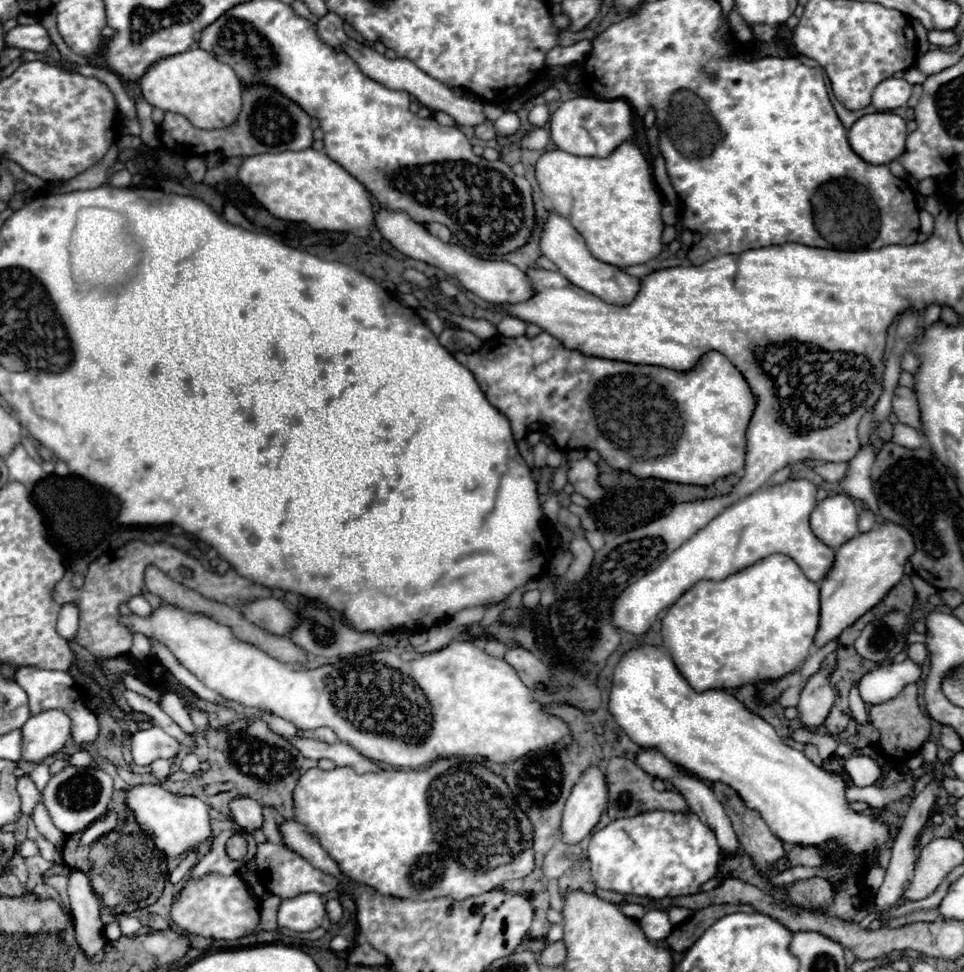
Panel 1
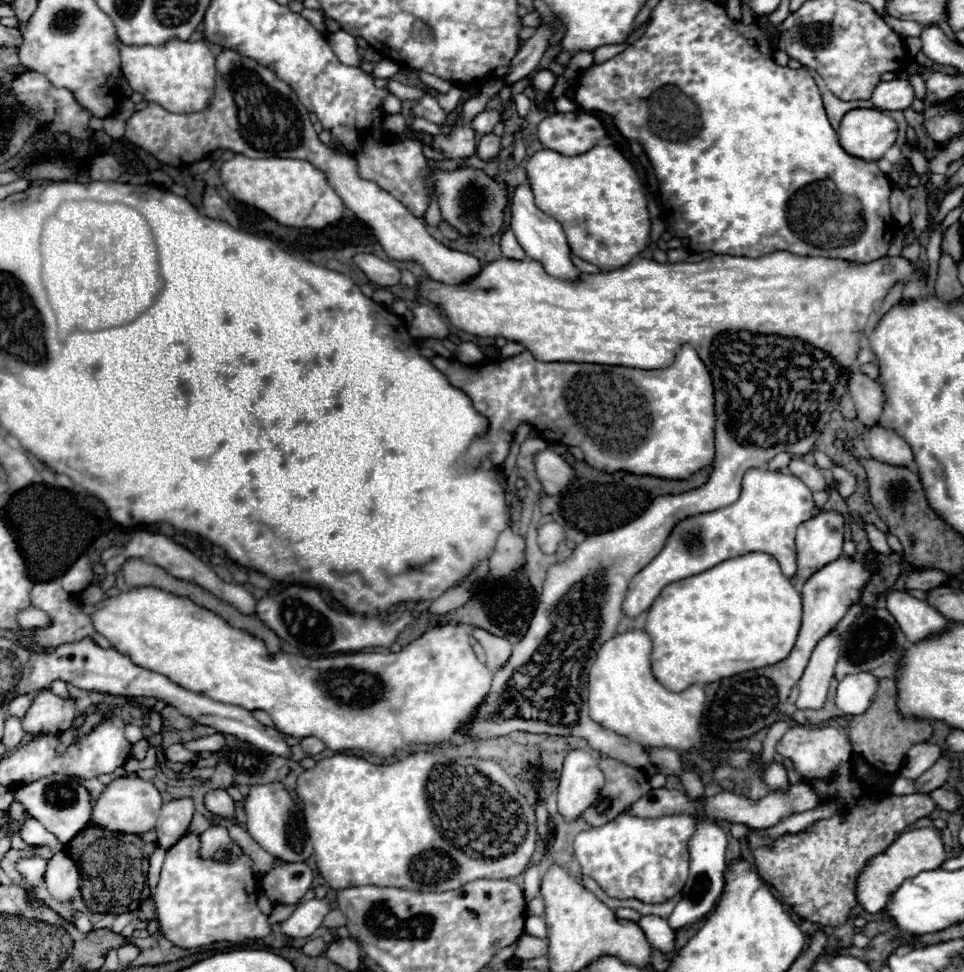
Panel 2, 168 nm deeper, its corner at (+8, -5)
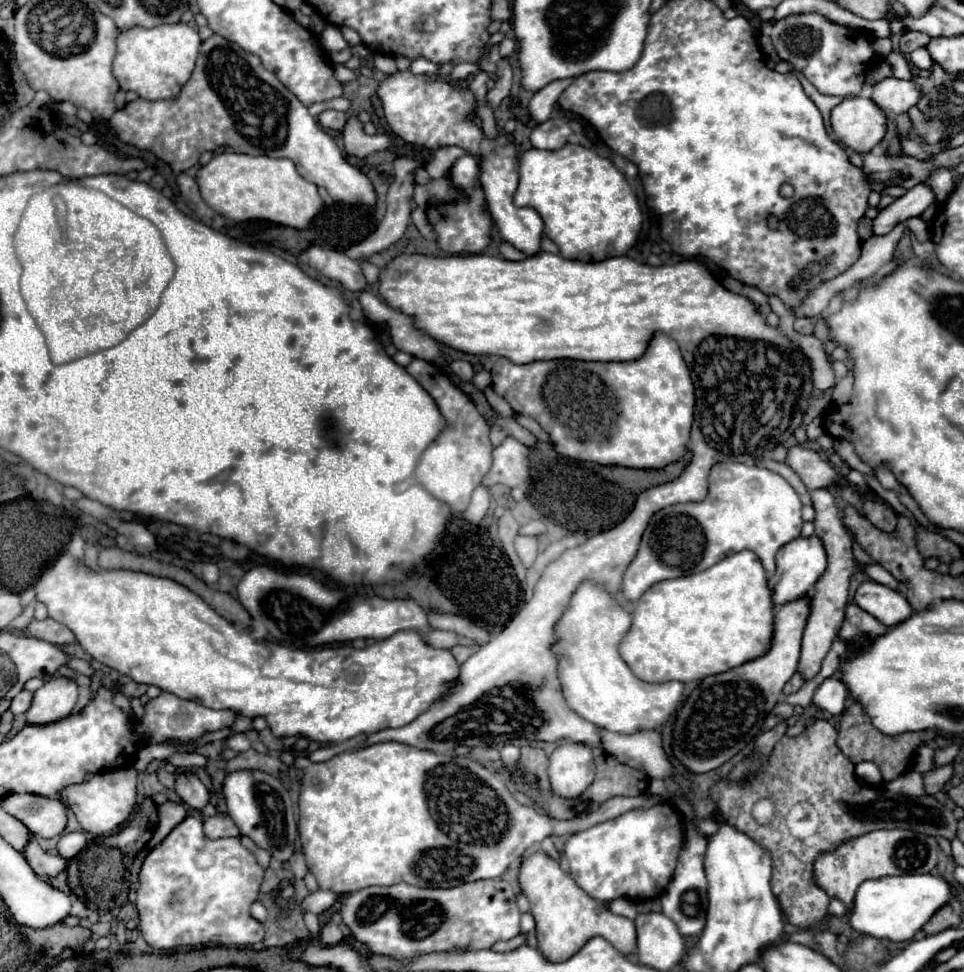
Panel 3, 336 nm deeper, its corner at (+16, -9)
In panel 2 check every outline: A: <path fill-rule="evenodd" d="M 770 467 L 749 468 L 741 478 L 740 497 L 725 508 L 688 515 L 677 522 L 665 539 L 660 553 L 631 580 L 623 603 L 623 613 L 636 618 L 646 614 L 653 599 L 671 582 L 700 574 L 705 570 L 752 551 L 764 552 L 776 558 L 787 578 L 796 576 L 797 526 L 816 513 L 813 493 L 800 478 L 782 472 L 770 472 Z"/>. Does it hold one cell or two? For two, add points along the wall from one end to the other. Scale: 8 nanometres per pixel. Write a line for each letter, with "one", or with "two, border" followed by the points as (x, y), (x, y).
A: one

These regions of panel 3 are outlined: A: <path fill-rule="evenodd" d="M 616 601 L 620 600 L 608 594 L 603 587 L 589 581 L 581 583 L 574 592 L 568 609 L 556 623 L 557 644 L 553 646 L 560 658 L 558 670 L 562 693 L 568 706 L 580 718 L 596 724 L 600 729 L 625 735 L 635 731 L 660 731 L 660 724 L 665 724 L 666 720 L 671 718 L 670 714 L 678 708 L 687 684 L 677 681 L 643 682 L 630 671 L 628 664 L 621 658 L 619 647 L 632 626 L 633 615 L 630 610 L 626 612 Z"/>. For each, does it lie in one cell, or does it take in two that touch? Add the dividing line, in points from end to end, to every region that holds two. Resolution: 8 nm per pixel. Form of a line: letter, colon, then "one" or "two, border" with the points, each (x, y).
A: one

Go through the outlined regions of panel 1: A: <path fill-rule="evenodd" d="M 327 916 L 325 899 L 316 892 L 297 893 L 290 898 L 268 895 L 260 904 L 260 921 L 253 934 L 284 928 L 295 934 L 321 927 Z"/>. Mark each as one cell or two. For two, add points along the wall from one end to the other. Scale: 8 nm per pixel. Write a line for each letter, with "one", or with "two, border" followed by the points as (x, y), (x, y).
A: two, border (281, 899), (276, 912), (276, 924), (278, 927)

